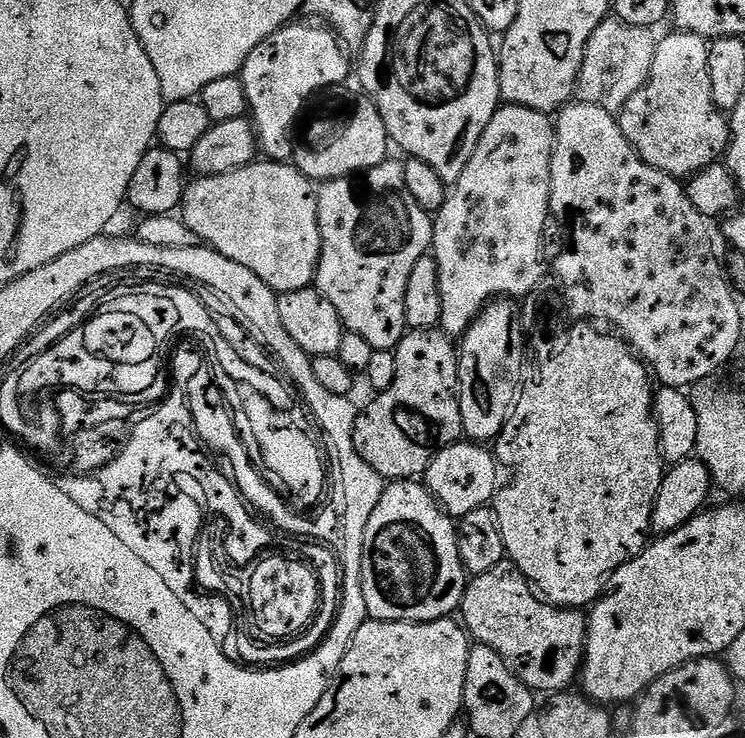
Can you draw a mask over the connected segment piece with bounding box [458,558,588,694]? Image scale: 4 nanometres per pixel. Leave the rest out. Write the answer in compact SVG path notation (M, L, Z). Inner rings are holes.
M505 558L486 570L486 574L469 579L458 616L469 637L497 652L534 694L560 694L571 689L568 687L575 680L577 683L584 662L584 645L588 642L585 613L549 604L533 591L522 570L511 560Z

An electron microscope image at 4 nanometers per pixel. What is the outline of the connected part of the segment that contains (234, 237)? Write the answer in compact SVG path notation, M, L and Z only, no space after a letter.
M253 162L217 176L202 176L184 189L182 219L203 243L218 254L246 266L250 274L262 278L266 286L279 294L313 287L320 261L320 227L318 226L317 189L313 181L288 162Z

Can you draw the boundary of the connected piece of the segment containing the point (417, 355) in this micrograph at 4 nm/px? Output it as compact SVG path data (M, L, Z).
M418 328L409 331L394 349L398 374L390 390L379 393L368 409L361 411L354 426L354 446L358 454L385 482L416 480L423 477L430 462L450 445L464 436L464 423L460 413L460 362L453 337L436 328Z

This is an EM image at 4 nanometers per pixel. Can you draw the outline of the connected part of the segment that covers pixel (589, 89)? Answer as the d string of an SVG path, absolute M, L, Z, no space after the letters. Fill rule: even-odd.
M615 18L603 20L586 46L582 70L576 79L575 99L581 104L593 104L607 112L619 114L626 102L630 102L630 98L638 94L641 86L648 81L658 43L657 37L652 35L651 28L630 26Z

